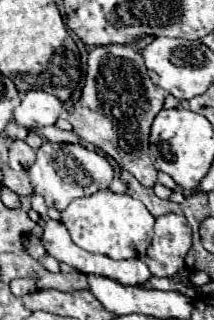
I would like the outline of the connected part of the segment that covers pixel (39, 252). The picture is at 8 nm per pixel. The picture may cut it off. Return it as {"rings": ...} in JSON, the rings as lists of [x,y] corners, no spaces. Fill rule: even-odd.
{"rings":[[[28,236],[28,238],[24,238],[24,246],[26,246],[26,252],[32,256],[32,258],[40,258],[40,256],[44,256],[44,246],[42,246],[42,240],[40,238],[36,238],[36,236]]]}

